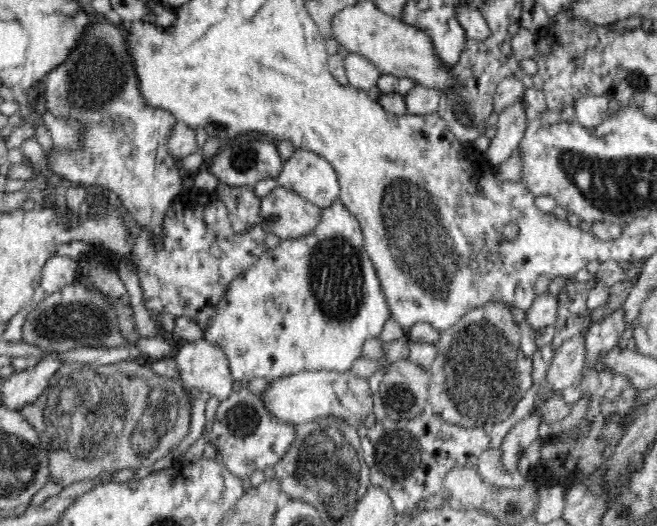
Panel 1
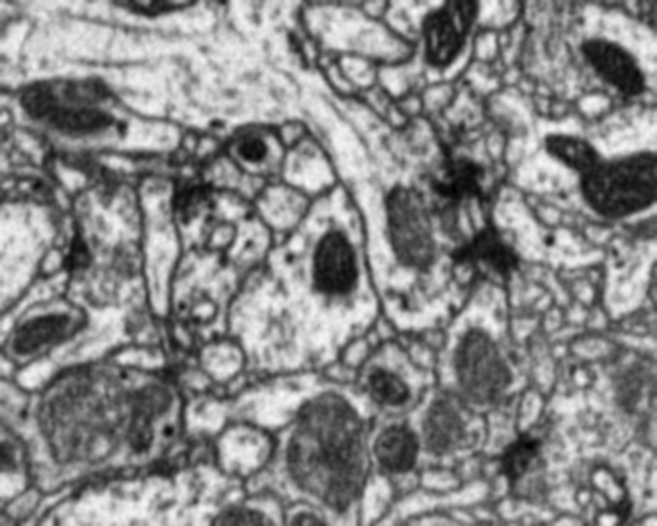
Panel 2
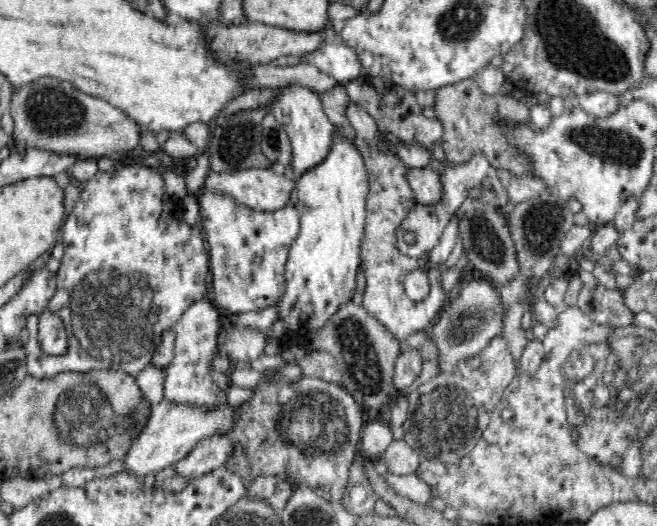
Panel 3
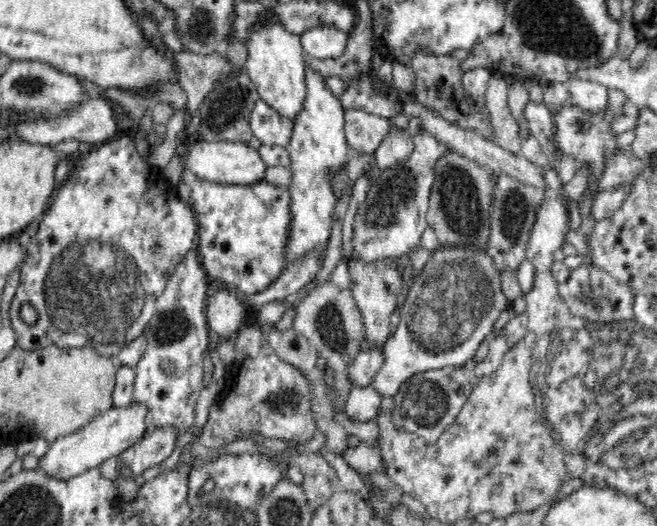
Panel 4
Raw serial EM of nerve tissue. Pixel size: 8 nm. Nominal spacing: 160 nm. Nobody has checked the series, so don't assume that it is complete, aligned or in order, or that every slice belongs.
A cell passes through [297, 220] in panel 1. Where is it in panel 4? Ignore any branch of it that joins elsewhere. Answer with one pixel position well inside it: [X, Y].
[230, 163]

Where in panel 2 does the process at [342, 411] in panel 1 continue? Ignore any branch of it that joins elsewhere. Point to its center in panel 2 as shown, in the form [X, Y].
[270, 405]

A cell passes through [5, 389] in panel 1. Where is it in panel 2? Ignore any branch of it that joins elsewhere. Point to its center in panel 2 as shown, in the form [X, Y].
[106, 269]

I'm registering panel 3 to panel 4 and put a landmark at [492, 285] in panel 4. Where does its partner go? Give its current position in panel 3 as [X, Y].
[511, 299]

